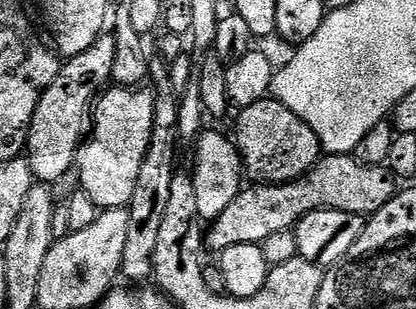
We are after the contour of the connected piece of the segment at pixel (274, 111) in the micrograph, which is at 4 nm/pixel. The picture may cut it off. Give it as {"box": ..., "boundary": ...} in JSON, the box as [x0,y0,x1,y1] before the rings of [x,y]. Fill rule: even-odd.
{"box":[235,96,322,184],"boundary":[[[272,96],[244,107],[237,118],[235,145],[241,156],[243,170],[257,184],[280,184],[304,178],[322,157],[321,141],[295,112]]]}

